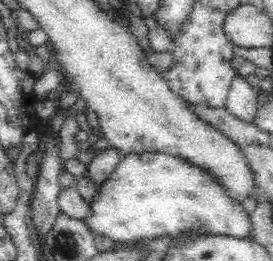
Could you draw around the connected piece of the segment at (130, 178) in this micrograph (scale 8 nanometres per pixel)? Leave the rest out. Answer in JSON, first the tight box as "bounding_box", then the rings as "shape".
{"bounding_box":[84,151,255,243],"shape":[[[162,151],[122,155],[108,180],[98,187],[98,197],[90,203],[90,217],[84,223],[94,235],[106,235],[114,243],[140,243],[188,231],[255,239],[250,213],[209,169]]]}

